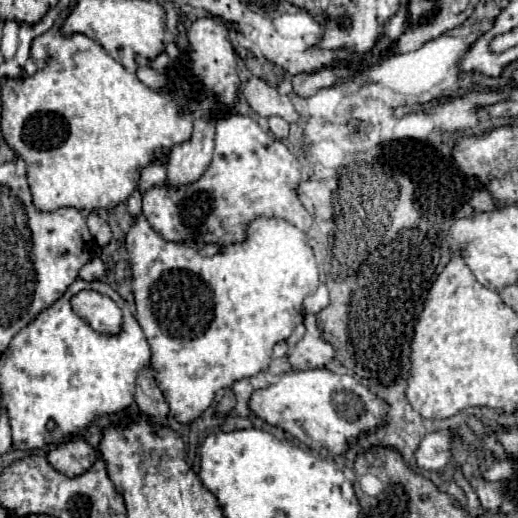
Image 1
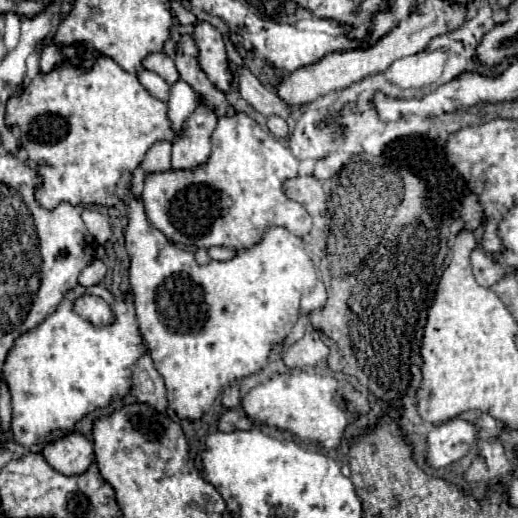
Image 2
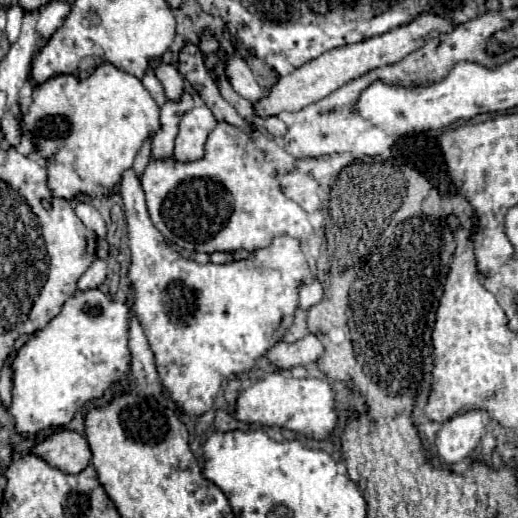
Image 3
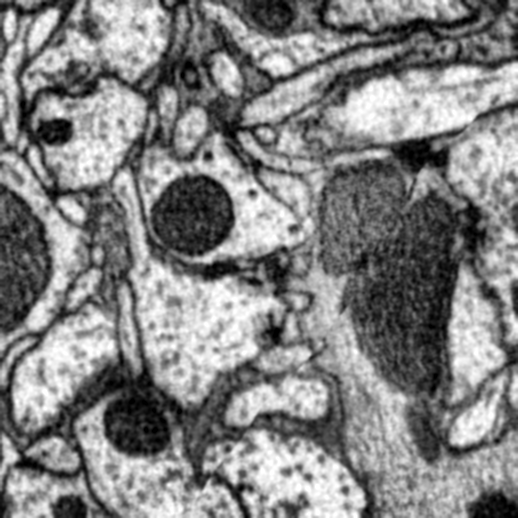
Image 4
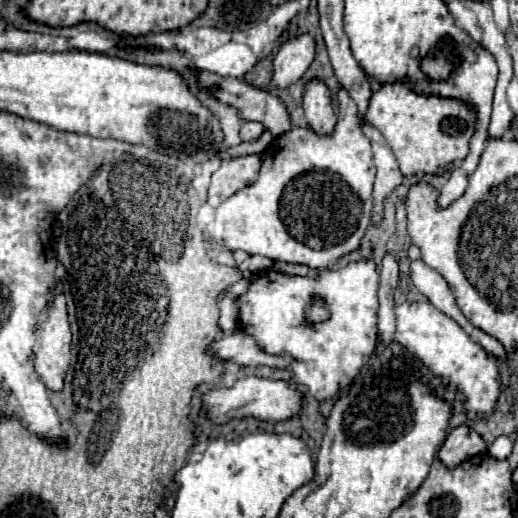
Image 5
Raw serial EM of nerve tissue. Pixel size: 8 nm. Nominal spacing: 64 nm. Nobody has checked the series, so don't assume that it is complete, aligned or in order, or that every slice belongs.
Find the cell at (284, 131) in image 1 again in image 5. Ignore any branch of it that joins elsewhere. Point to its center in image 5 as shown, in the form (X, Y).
(250, 131)

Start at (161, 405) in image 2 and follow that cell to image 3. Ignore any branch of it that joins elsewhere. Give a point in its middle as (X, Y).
(144, 372)

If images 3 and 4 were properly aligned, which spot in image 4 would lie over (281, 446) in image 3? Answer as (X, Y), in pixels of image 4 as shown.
(286, 440)

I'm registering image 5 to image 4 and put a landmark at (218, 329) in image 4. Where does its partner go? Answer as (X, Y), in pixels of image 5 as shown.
(294, 323)

